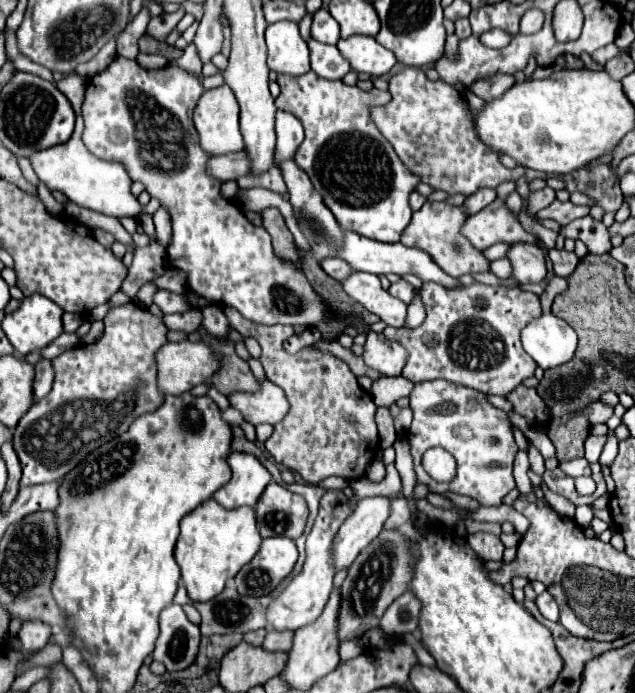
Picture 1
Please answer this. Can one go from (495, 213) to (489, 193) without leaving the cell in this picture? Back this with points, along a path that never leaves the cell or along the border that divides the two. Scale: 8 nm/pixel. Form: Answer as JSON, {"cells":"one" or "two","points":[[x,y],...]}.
{"cells":"two","points":[[469,215],[477,214],[478,212],[480,212],[480,210],[487,208],[488,204],[495,202],[497,199]]}

